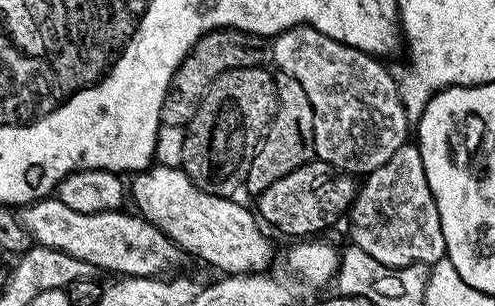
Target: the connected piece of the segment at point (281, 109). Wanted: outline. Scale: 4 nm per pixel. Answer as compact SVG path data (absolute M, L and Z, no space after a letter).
M276 72L275 79L275 114L271 116L271 122L259 149L253 155L253 163L249 163L249 171L245 182L246 192L258 195L265 191L277 179L289 175L289 171L297 171L305 163L316 160L315 144L313 143L313 106L309 104L309 95L293 75Z

